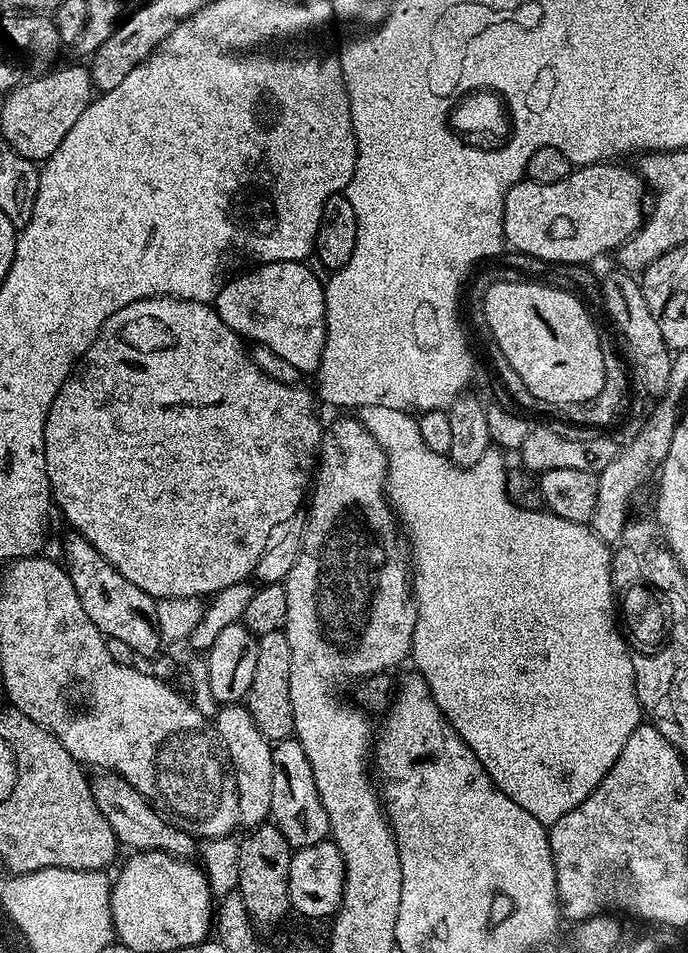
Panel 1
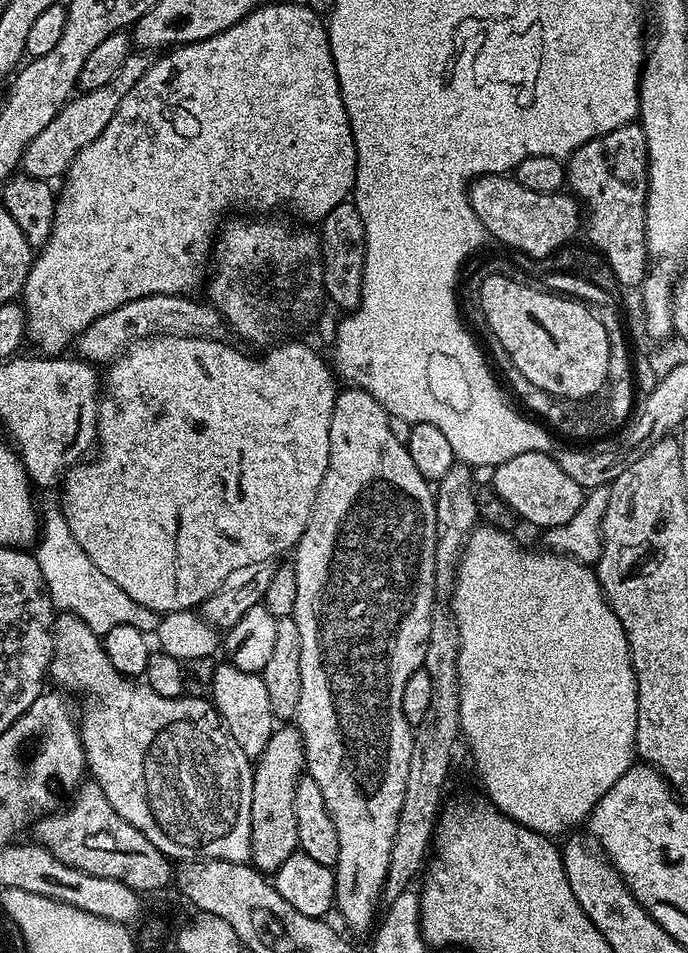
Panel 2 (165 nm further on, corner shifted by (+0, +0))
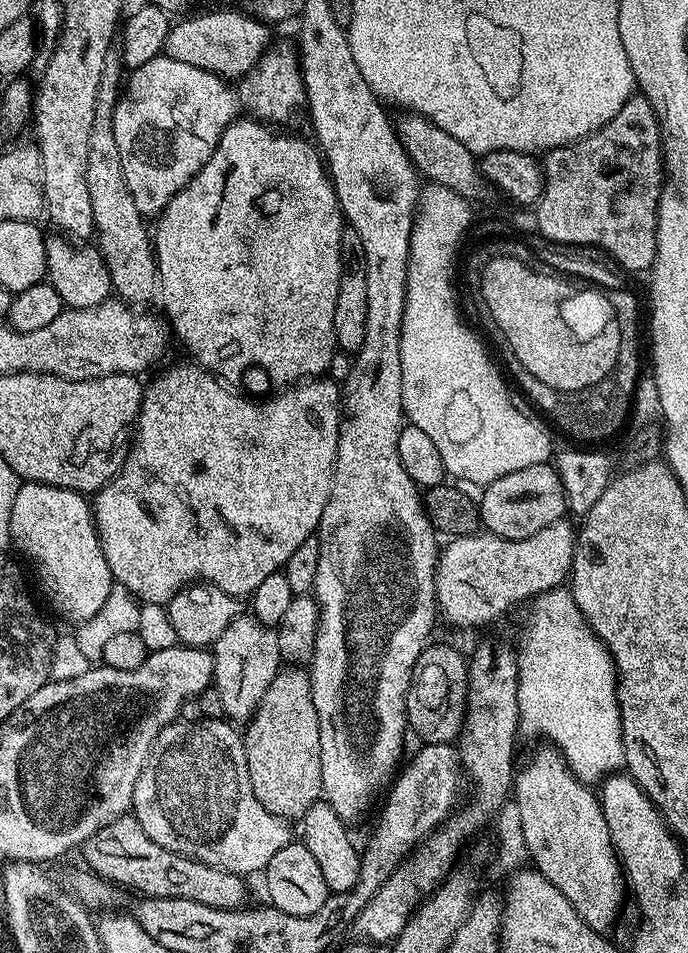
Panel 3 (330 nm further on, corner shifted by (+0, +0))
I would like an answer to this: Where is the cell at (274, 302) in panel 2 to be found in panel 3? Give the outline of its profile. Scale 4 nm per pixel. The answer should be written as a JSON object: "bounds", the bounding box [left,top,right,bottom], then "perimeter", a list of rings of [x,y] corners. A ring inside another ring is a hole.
{"bounds":[154,118,346,386],"perimeter":[[[237,118],[229,124],[227,130],[222,134],[222,138],[216,144],[214,154],[210,154],[210,158],[206,162],[206,166],[202,166],[202,170],[197,174],[186,187],[178,192],[178,194],[170,198],[170,202],[160,213],[158,219],[154,224],[154,247],[156,250],[156,270],[158,273],[158,300],[159,303],[164,303],[162,309],[163,315],[166,317],[171,331],[181,340],[182,343],[188,347],[188,352],[193,361],[199,364],[202,368],[207,368],[209,372],[215,374],[221,381],[232,382],[228,380],[239,381],[244,371],[248,367],[264,367],[269,371],[270,378],[273,385],[276,386],[292,386],[297,382],[303,381],[305,378],[320,378],[325,375],[324,372],[332,364],[332,359],[338,356],[338,349],[336,346],[336,330],[334,328],[334,314],[338,310],[338,288],[344,277],[344,270],[346,261],[344,259],[344,251],[342,250],[342,234],[346,227],[344,219],[344,211],[340,208],[340,202],[336,197],[336,188],[332,184],[332,177],[329,176],[326,167],[326,161],[317,145],[311,139],[303,140],[300,136],[291,136],[290,133],[284,132],[288,130],[281,130],[279,127],[273,126],[263,120],[255,118]]]}

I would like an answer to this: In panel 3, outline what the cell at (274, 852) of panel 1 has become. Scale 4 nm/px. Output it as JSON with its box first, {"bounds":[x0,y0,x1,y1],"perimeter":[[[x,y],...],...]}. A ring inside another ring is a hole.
{"bounds":[242,666,322,822],"perimeter":[[[288,666],[276,673],[274,682],[255,715],[247,721],[242,739],[246,750],[246,766],[250,770],[250,786],[254,786],[254,798],[270,810],[270,814],[281,816],[289,822],[303,820],[306,810],[322,799],[322,754],[320,753],[320,722],[318,710],[312,697],[312,677],[303,667]]]}

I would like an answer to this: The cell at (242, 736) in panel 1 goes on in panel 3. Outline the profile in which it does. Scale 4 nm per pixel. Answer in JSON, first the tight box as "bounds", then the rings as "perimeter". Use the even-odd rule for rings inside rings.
{"bounds":[214,614,281,722],"perimeter":[[[241,614],[214,645],[214,687],[221,695],[227,719],[232,722],[251,720],[262,702],[270,682],[281,671],[280,637],[275,627],[262,623],[251,614]]]}

